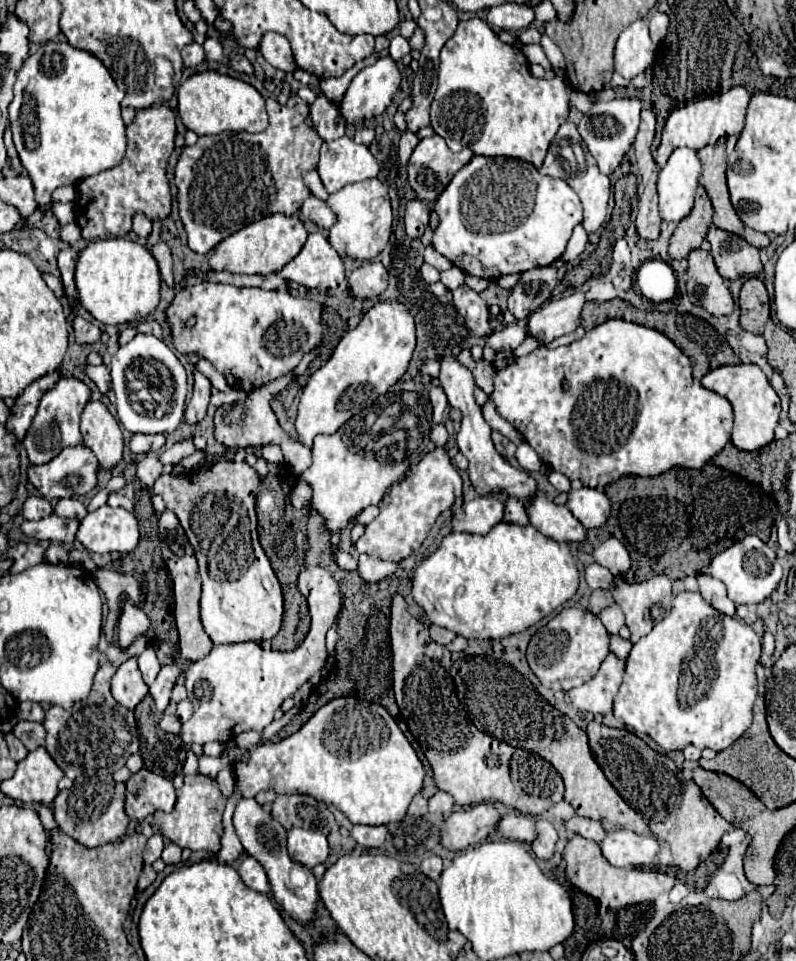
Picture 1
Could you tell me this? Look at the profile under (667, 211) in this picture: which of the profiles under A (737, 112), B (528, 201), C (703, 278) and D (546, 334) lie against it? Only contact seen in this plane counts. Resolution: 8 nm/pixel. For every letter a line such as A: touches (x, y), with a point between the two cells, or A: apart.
A: touches (676, 149)
B: apart
C: apart
D: apart

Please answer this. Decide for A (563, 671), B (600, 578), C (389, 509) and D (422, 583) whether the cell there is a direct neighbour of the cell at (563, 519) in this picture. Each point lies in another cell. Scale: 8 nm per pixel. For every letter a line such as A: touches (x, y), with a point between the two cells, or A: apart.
A: apart
B: apart
C: apart
D: touches (549, 537)

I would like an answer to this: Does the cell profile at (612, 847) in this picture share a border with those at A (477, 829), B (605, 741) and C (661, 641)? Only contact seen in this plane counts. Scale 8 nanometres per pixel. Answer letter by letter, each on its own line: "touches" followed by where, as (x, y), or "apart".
A: apart
B: touches (657, 838)
C: apart

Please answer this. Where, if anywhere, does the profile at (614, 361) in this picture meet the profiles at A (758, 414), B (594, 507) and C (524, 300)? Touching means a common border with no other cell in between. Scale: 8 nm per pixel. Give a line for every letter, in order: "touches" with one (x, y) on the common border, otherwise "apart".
A: touches (727, 401)
B: touches (593, 487)
C: apart

